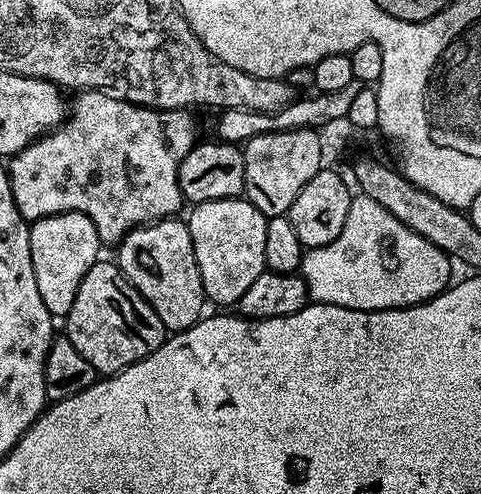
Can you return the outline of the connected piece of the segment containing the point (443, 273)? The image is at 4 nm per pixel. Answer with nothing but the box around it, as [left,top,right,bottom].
[301,195,452,313]

